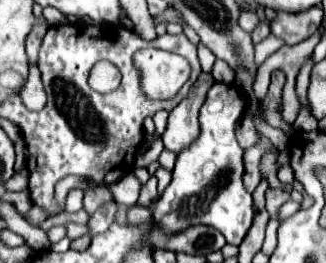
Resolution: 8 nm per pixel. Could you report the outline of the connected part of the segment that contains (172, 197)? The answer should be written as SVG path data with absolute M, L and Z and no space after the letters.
M215 83L207 91L207 99L199 111L201 133L187 149L177 155L173 181L165 189L159 203L153 205L155 223L163 231L177 233L191 225L203 223L221 231L229 245L239 245L243 241L253 225L253 197L243 187L243 149L235 137L237 121L241 119L243 111L245 99L231 83Z

